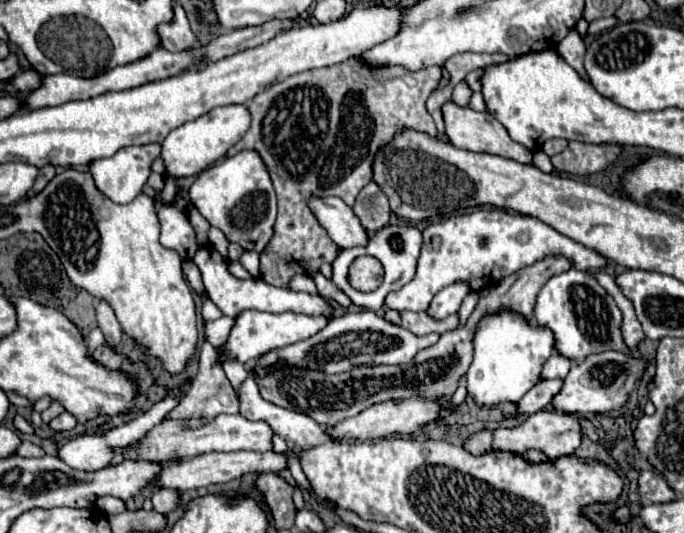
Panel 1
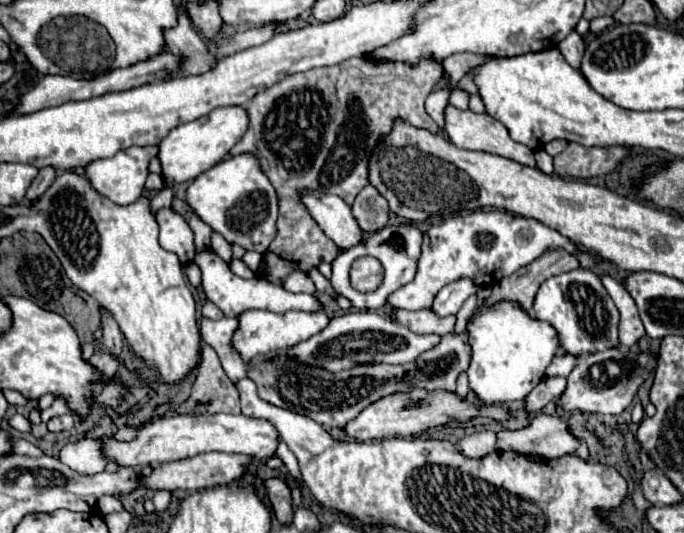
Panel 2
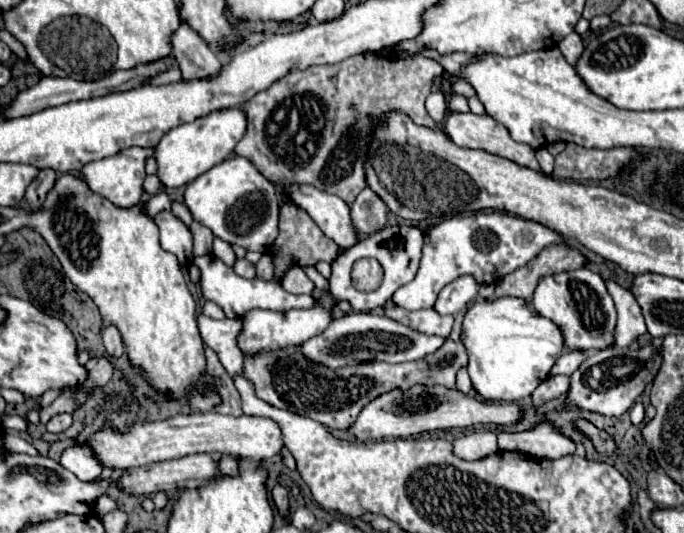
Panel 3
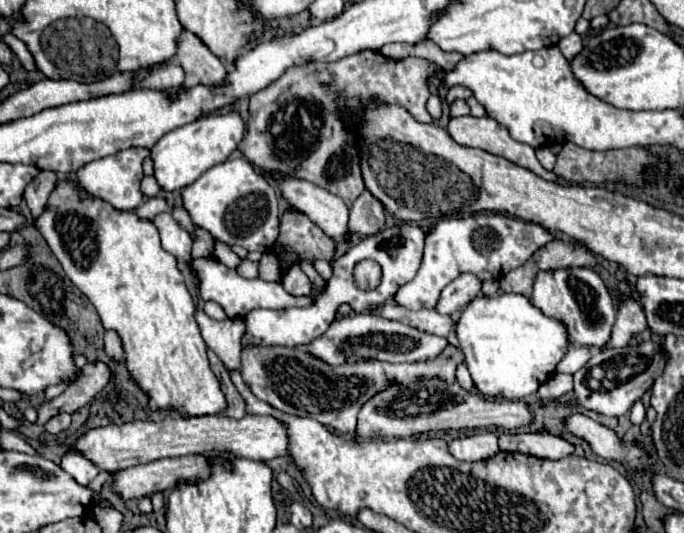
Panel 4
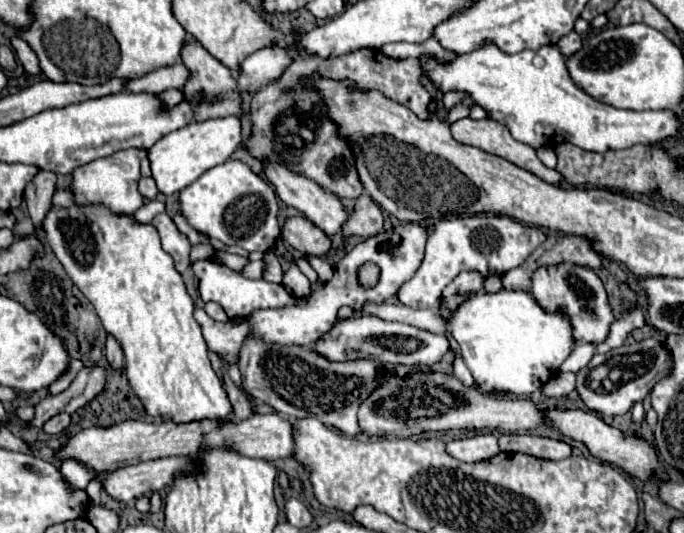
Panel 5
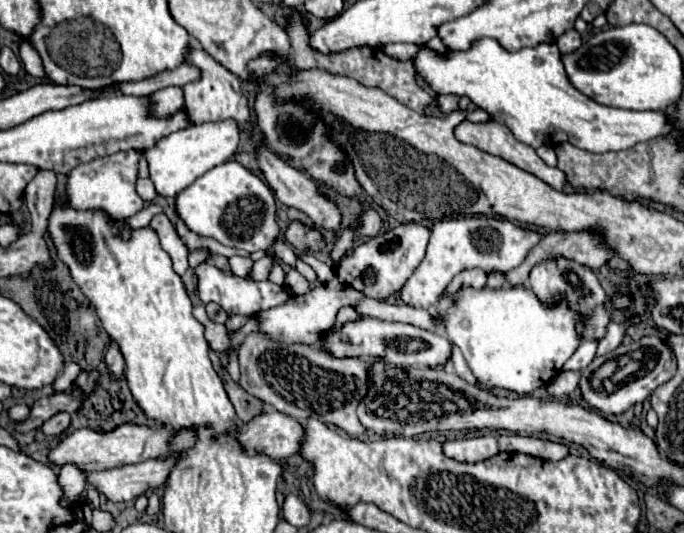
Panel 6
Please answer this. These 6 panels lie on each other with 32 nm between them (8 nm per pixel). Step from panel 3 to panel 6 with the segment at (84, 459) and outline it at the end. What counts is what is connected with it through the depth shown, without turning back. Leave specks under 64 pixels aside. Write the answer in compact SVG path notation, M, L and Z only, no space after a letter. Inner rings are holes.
M64 464L60 468L60 486L64 490L64 504L74 502L88 486L86 472L80 470L76 464Z

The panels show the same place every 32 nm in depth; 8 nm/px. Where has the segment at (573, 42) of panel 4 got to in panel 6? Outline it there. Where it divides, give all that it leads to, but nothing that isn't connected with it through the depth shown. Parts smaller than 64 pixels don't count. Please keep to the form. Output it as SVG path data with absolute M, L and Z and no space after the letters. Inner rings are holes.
M568 30L566 34L562 34L558 40L556 40L558 48L562 54L568 54L568 52L574 52L576 48L580 48L582 40L580 40L580 34L576 30Z

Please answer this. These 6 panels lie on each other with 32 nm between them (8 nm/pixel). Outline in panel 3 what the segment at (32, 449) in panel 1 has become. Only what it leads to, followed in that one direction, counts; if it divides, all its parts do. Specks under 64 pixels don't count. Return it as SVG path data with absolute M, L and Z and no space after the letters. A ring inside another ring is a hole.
M6 434L4 442L6 442L6 448L10 452L20 452L20 454L30 454L30 456L38 456L40 454L30 442L26 442L26 440L22 440L22 438L14 436L14 434Z

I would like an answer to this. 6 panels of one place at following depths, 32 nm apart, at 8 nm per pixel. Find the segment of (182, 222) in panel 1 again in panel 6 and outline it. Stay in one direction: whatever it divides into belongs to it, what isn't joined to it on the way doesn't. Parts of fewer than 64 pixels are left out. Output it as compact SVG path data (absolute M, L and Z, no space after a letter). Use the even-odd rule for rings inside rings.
M156 214L150 222L150 228L154 228L158 232L162 248L170 254L170 258L174 262L174 270L182 276L188 270L188 246L178 236L174 224L168 220L166 214Z

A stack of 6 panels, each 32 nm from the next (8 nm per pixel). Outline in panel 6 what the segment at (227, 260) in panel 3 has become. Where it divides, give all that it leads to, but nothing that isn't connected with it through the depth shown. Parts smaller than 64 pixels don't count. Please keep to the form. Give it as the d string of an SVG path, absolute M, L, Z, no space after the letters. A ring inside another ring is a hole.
M230 256L230 258L228 258L228 264L230 264L230 270L232 270L236 276L248 278L248 272L250 272L250 268L252 268L252 260L250 260L250 258Z

